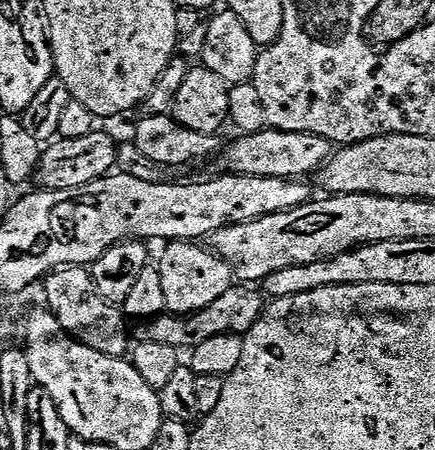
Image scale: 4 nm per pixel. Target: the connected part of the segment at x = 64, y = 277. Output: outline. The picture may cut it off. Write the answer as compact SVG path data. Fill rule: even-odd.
M86 266L65 267L51 272L42 280L41 288L47 294L46 306L57 317L61 329L81 345L97 349L114 359L124 358L132 346L128 320L116 304L106 303L95 291L95 282Z

